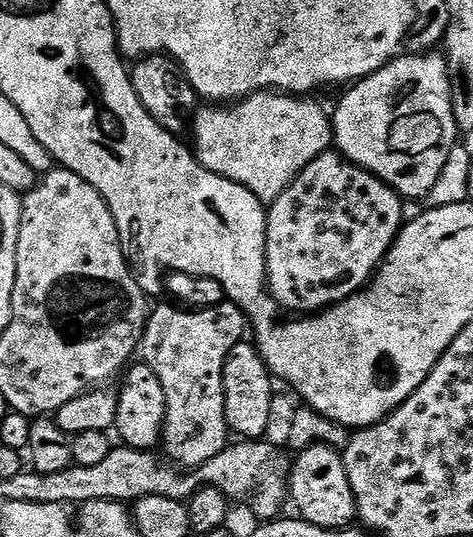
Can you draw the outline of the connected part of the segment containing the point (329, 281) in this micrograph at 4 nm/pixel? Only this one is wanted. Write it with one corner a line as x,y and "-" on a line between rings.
336,149
325,150
318,158
311,160
311,164
307,164
307,168
303,168
303,172
299,172
296,180
272,202
267,210
267,221
265,223
265,277
269,292
277,302
278,307
282,311
294,310
292,313
297,316
308,316
325,310
328,306
333,306
337,302
351,297
352,294
358,293
372,279
377,267
380,266
385,255
388,254
389,247
397,238
397,232
403,225
401,205
403,205
401,195
395,193
384,180
377,178
370,170
365,170
362,166
356,166
354,162
348,162

